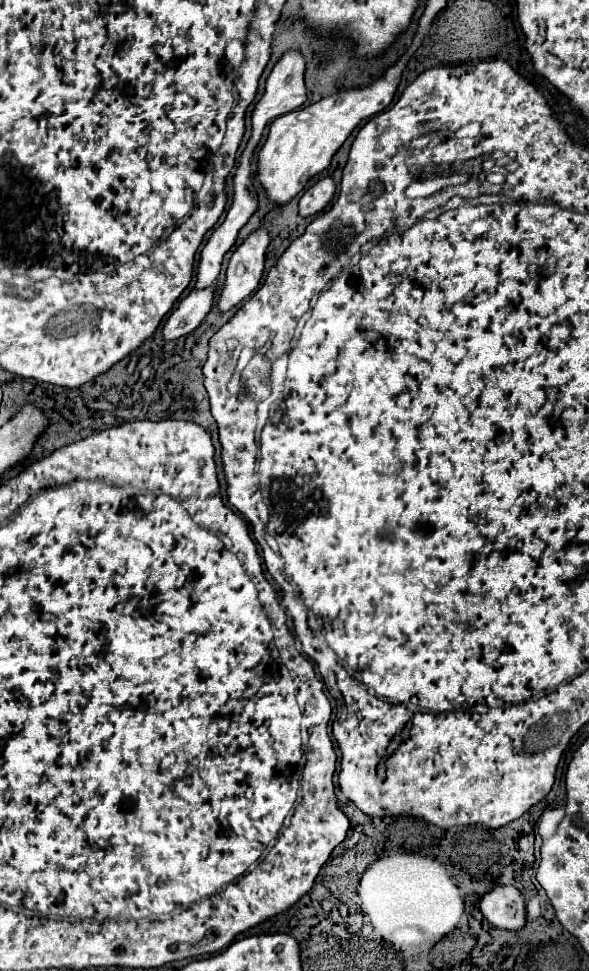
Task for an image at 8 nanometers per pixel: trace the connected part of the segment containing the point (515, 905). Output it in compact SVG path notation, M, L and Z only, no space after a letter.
M497 885L479 901L483 917L501 929L521 929L525 925L525 901L513 885Z

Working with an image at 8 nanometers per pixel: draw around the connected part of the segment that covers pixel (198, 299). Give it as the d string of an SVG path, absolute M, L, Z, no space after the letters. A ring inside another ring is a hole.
M215 285L205 287L201 291L191 291L185 299L181 299L179 309L175 309L165 327L163 327L163 339L171 341L181 335L191 333L201 321L207 317L207 313L213 307L213 297L215 297Z

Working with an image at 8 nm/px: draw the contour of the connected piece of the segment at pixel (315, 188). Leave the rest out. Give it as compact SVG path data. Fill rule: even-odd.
M329 175L321 177L317 183L313 183L303 193L303 197L299 201L299 213L303 217L321 213L333 201L333 195L335 195L335 181L333 181L333 177L329 177Z

